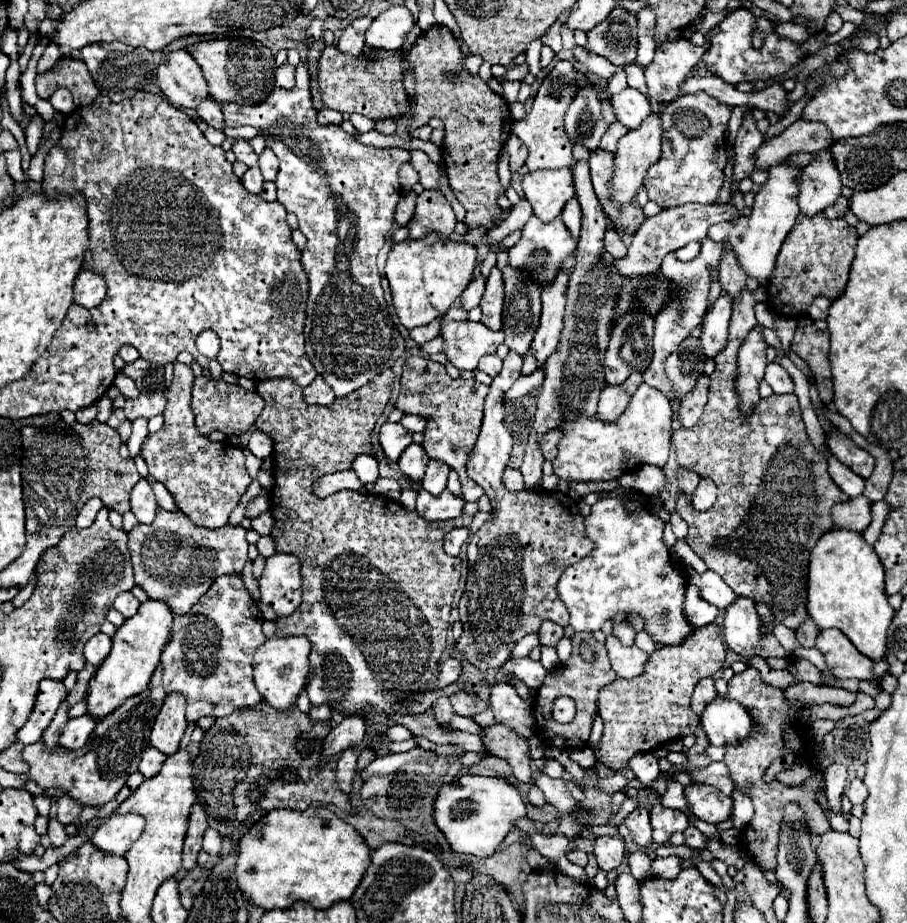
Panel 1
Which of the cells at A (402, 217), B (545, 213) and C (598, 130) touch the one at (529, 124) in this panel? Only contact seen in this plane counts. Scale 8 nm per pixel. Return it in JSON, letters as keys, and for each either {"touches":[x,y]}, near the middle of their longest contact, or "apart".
{"A":"apart","B":{"touches":[550,168]},"C":{"touches":[571,102]}}

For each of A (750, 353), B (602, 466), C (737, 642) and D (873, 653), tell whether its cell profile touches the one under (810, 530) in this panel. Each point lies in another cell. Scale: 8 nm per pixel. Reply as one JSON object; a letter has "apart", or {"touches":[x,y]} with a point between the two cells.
{"A":{"touches":[736,374]},"B":{"touches":[670,439]},"C":{"touches":[747,597]},"D":{"touches":[807,569]}}

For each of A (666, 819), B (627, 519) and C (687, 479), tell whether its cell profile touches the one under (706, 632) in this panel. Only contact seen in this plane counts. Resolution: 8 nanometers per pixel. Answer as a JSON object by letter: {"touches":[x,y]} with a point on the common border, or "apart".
{"A":"apart","B":{"touches":[680,641]},"C":"apart"}

